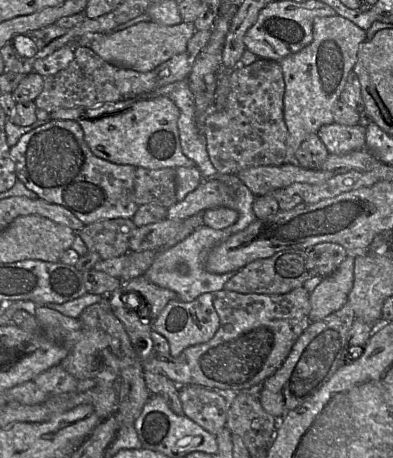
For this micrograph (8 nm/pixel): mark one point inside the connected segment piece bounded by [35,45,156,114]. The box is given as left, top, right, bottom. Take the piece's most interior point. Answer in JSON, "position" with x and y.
{"position":[88,81]}

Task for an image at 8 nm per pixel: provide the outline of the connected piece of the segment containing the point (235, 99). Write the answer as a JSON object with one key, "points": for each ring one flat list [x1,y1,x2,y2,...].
{"points":[[258,58,247,66,234,68,226,106,222,110,212,109,201,123,207,153,217,172,237,174,247,167,288,163,284,93,283,72,277,61]]}

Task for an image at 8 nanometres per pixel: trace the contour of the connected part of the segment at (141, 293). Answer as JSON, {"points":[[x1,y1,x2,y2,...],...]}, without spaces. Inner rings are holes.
{"points":[[144,275,129,281,121,281,122,293,136,293,148,306,150,320,158,317,169,301,178,299,177,294,150,282]]}

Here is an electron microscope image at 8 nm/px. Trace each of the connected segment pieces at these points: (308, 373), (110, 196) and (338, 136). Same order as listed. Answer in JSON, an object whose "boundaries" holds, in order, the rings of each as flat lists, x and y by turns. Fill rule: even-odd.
{"boundaries":[[[348,303,325,318,312,322,293,344,281,367,262,384,263,408,277,419,313,396,343,365,348,350,348,336,355,314]],[[50,120,41,126,33,128,31,131,23,134,14,146,10,147,10,156,15,163,15,172,19,181,21,181,29,190,35,192,41,199,45,200,46,202,64,206,85,225,103,219,132,218,138,209,139,205,134,201,134,177,136,167,133,165,115,164,94,155,85,142,83,130,77,121]],[[338,123,323,125,318,137,331,154,345,154,365,148,365,127,360,124,345,126]]]}

